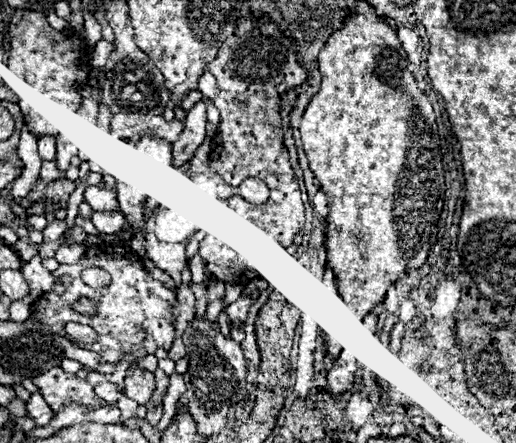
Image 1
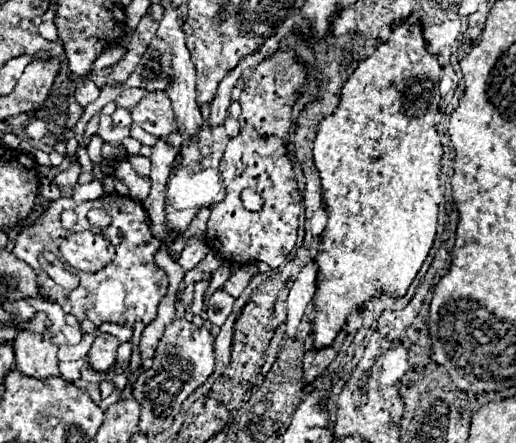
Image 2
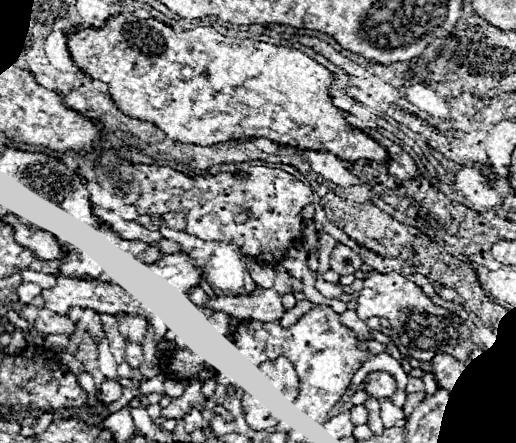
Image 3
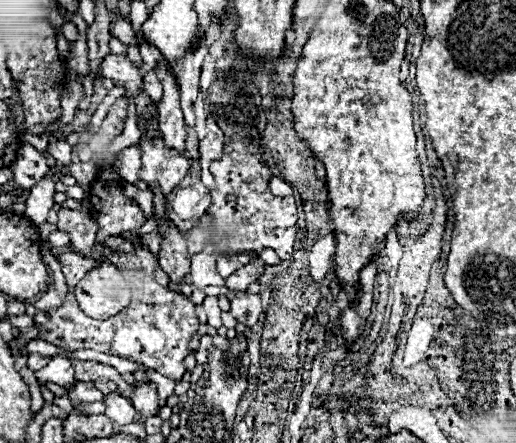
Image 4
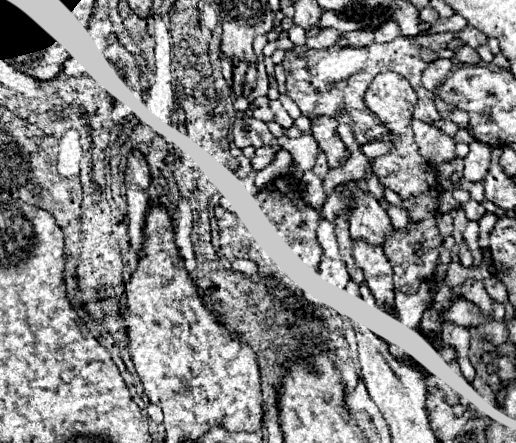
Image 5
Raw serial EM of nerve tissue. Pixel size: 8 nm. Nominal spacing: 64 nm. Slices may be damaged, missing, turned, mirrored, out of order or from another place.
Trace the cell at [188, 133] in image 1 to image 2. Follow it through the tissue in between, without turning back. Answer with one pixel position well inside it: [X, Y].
[221, 104]

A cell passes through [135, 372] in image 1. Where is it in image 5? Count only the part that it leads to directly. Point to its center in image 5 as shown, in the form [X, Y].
[307, 13]

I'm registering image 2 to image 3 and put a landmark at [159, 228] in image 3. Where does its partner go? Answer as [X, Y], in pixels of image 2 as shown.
[227, 115]

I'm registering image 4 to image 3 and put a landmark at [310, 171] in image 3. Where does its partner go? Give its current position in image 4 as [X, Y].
[309, 248]

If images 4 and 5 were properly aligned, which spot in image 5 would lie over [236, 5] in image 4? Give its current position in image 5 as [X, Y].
[345, 423]

